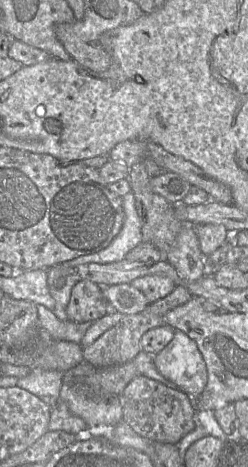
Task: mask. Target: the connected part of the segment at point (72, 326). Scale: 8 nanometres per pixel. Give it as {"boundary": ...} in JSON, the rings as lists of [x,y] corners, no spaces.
{"boundary":[[[36,304],[40,331],[45,331],[52,340],[71,341],[80,344],[88,328],[94,321],[76,323],[62,321],[53,311],[43,305]]]}

